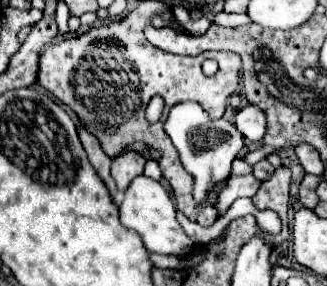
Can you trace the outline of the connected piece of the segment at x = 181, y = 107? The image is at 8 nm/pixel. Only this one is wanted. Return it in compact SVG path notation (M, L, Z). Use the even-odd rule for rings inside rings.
M195 101L179 103L169 111L167 121L165 121L165 133L169 135L171 143L175 145L183 167L193 177L193 183L195 183L193 185L193 199L199 205L195 221L199 225L209 227L219 217L219 213L215 209L215 203L207 203L209 191L211 191L213 185L219 185L219 183L229 179L231 163L245 145L243 135L237 131L237 127L233 123L229 123L225 119L211 119L211 117L203 115L201 105L195 103Z

